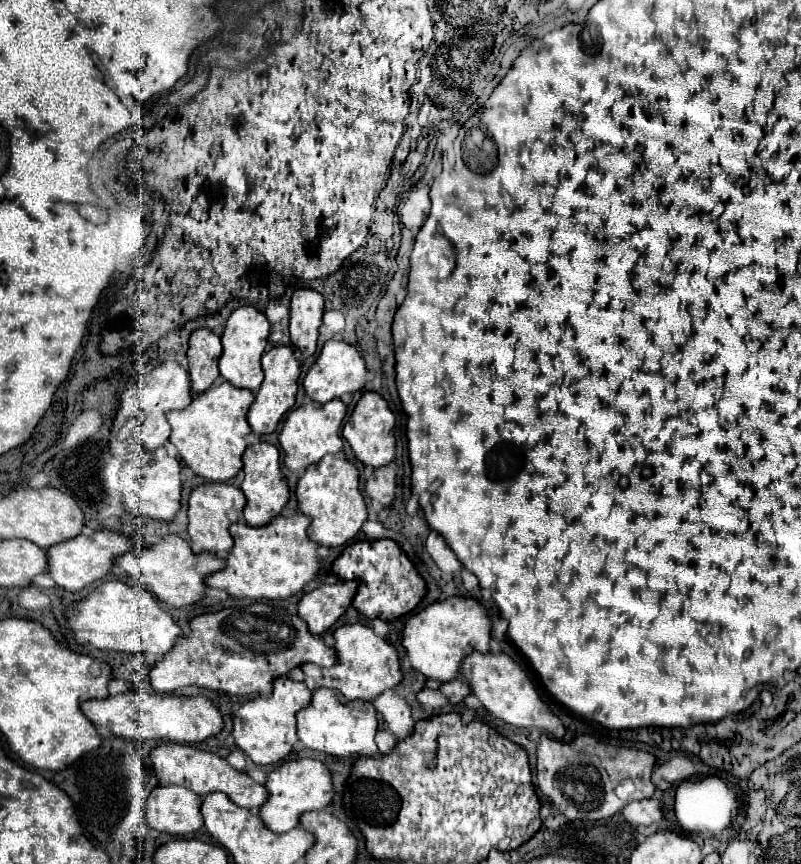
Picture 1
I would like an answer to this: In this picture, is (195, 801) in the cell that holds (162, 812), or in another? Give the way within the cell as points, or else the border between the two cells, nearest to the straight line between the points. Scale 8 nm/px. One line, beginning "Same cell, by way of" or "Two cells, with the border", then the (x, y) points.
Same cell, by way of (173, 790)

